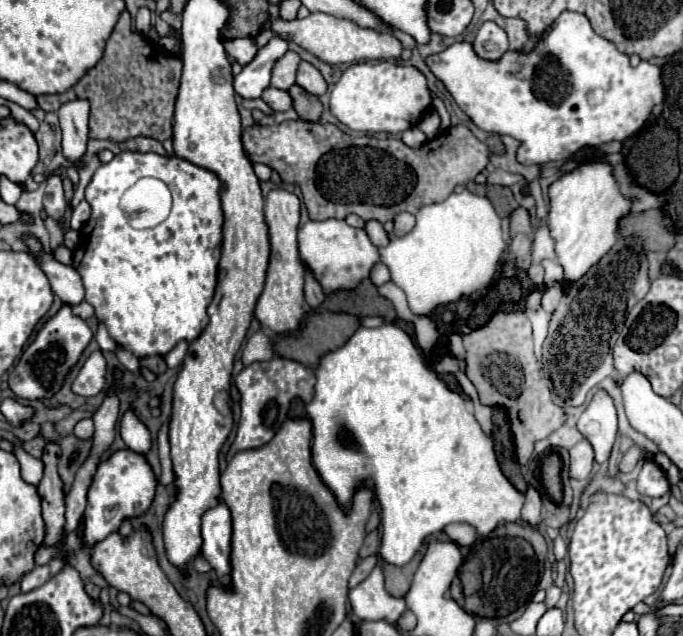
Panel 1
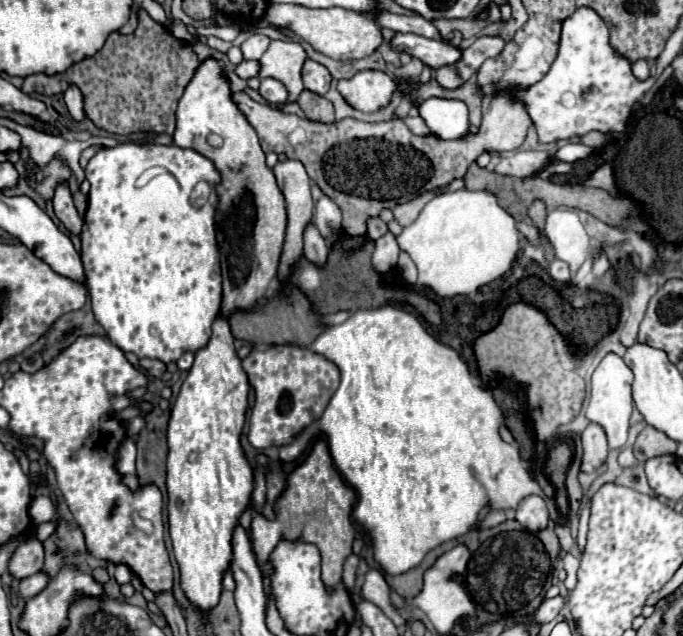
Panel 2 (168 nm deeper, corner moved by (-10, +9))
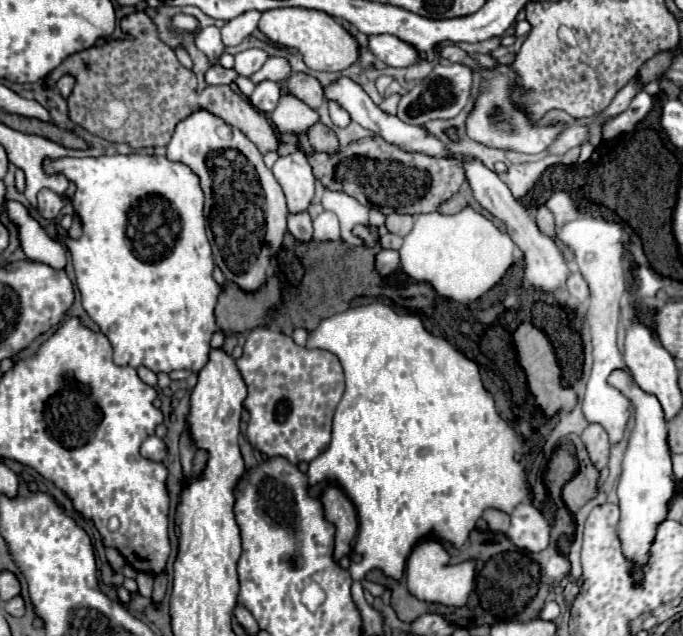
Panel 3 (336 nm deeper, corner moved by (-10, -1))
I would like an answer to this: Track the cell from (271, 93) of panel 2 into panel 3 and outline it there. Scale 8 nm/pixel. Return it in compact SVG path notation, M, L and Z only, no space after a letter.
M262 81L262 83L256 85L254 93L250 95L250 103L258 111L262 111L262 113L270 113L278 105L280 95L282 95L282 91L280 91L278 83L274 83L274 81Z

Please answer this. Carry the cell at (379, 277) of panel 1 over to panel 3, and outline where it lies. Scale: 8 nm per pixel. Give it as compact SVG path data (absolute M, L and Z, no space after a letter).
M382 249L376 255L376 271L380 275L390 275L400 267L400 255L398 251L390 251L390 249Z

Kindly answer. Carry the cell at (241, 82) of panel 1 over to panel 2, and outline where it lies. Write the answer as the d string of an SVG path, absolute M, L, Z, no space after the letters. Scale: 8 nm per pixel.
M242 61L236 67L236 73L242 79L250 79L250 77L258 77L258 69L262 69L262 65L258 61Z

